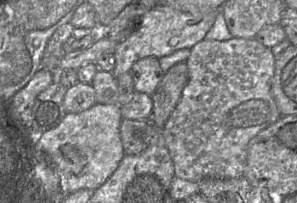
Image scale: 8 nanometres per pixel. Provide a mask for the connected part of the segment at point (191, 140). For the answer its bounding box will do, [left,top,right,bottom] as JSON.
[161,38,280,183]

